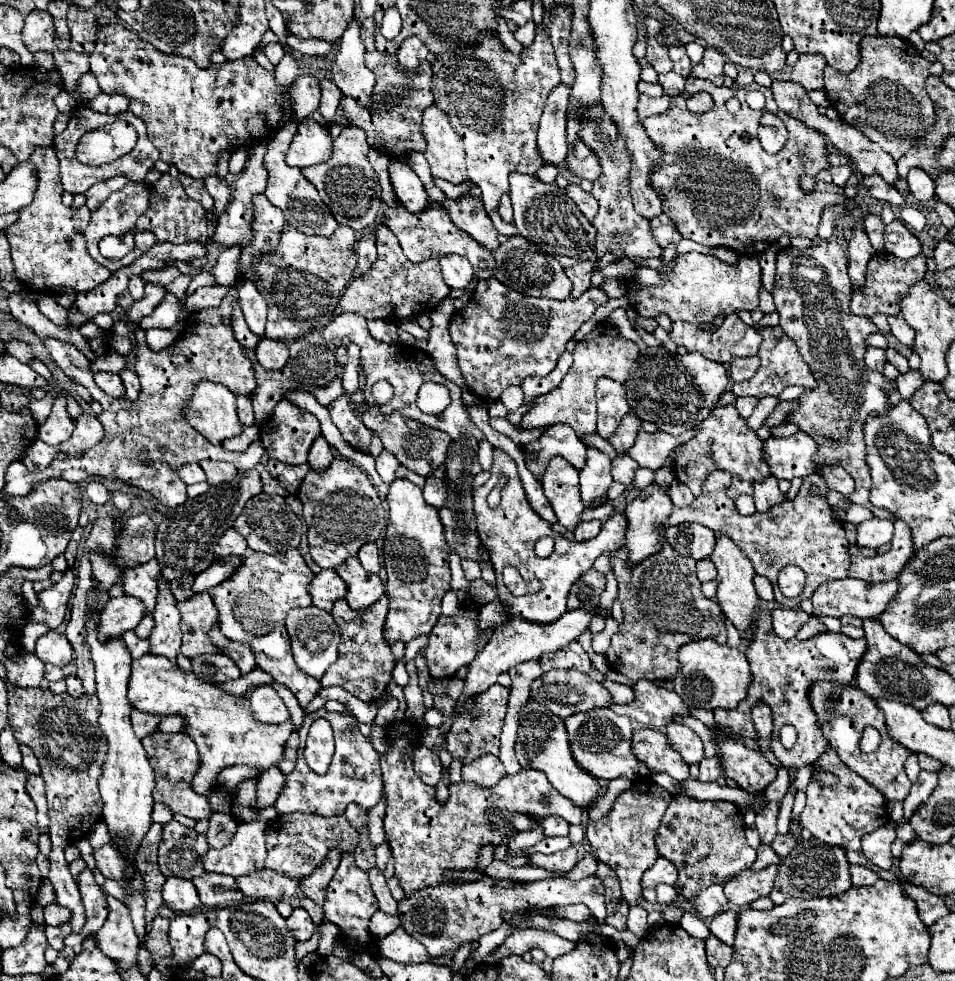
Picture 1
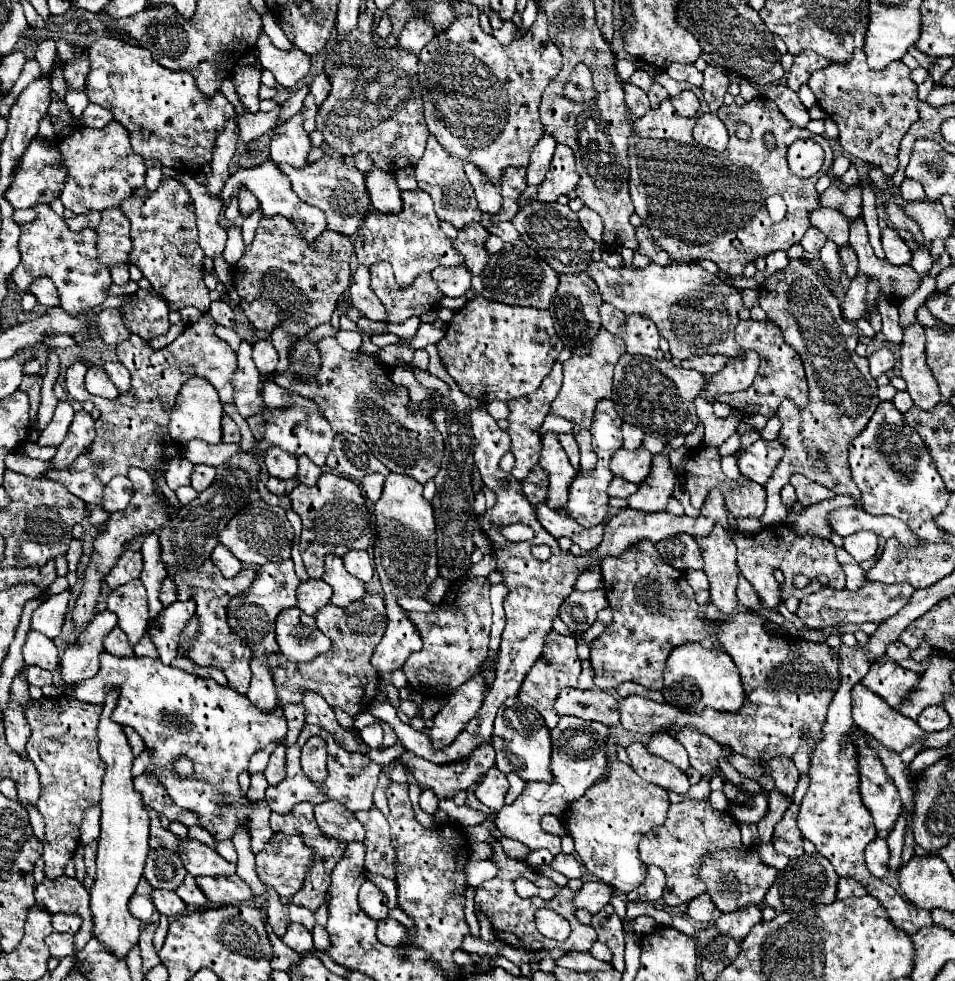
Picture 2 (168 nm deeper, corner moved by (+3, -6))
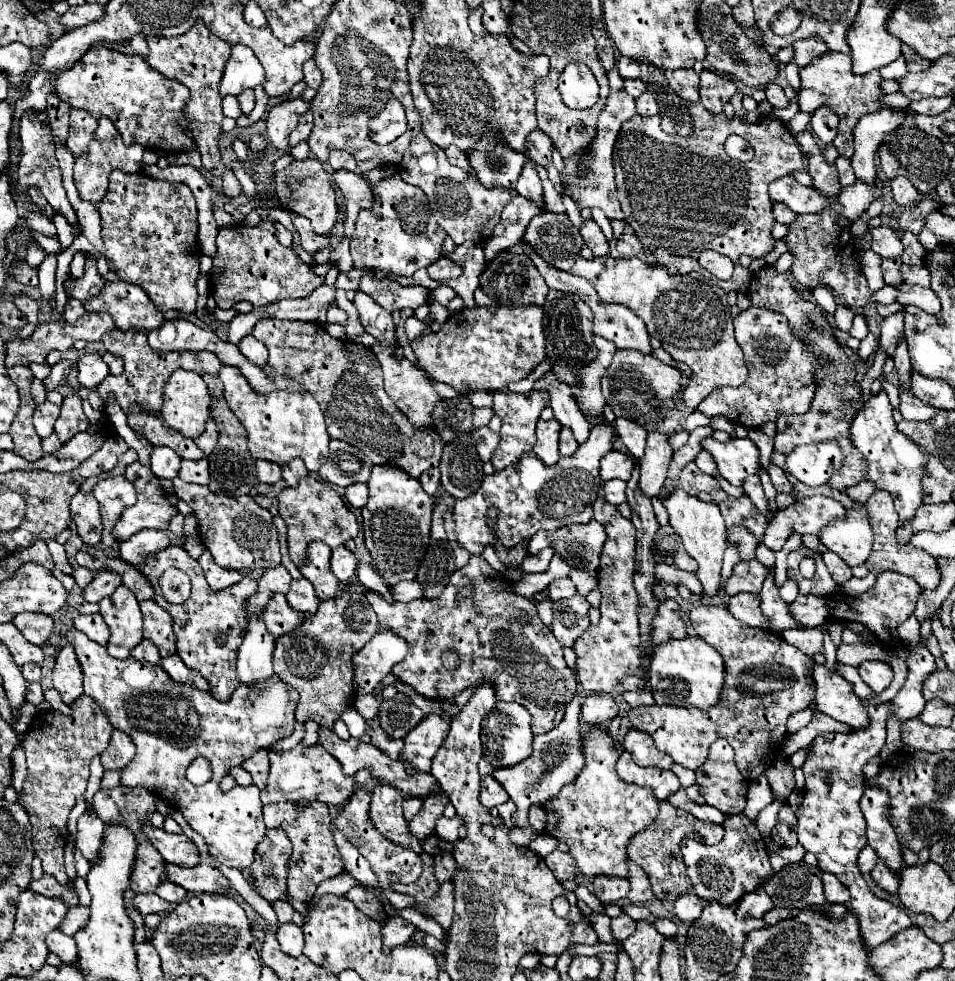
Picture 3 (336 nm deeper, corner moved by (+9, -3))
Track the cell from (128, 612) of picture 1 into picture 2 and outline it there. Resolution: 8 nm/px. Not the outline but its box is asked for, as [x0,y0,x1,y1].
[61,610,117,684]

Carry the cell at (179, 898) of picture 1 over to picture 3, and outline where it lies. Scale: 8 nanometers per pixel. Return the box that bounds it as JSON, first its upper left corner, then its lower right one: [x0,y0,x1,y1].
[133,893,169,915]

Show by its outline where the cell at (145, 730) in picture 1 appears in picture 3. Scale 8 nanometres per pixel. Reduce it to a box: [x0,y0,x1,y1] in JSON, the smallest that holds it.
[101,731,135,771]

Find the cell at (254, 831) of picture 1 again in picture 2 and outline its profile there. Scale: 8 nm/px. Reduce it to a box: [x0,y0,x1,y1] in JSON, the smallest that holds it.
[181,838,237,876]

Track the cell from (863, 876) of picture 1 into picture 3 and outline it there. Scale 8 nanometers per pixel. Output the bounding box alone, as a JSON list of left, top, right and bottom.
[821,873,849,903]

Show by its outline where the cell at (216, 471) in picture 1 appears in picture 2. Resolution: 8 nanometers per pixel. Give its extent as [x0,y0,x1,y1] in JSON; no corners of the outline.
[191,464,215,492]

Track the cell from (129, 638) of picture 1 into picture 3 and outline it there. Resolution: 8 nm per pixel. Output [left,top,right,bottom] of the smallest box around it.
[73,613,109,645]

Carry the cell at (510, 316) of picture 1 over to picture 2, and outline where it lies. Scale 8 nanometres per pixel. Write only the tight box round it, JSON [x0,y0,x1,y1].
[437,296,563,406]

